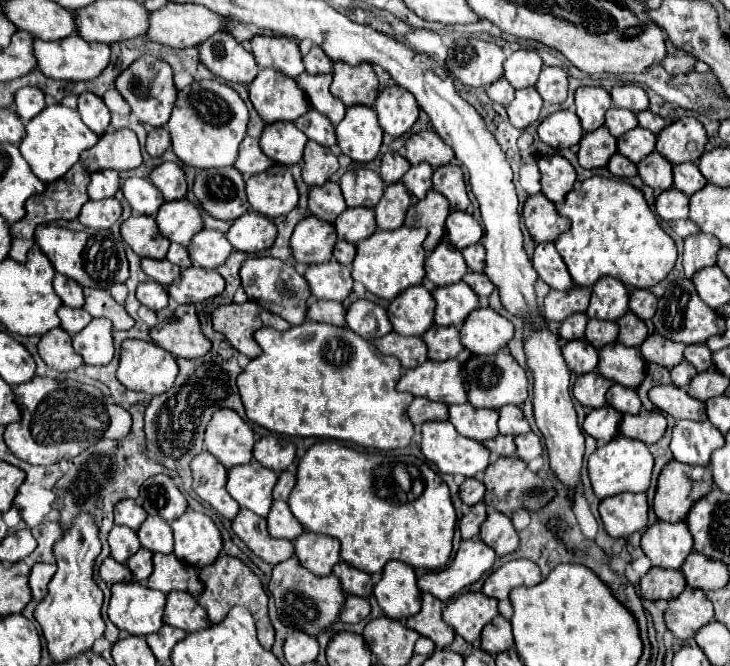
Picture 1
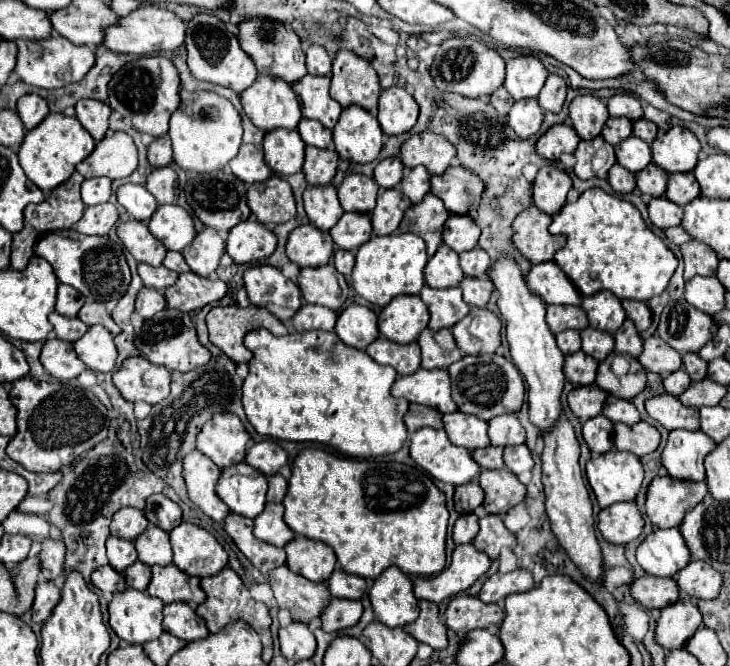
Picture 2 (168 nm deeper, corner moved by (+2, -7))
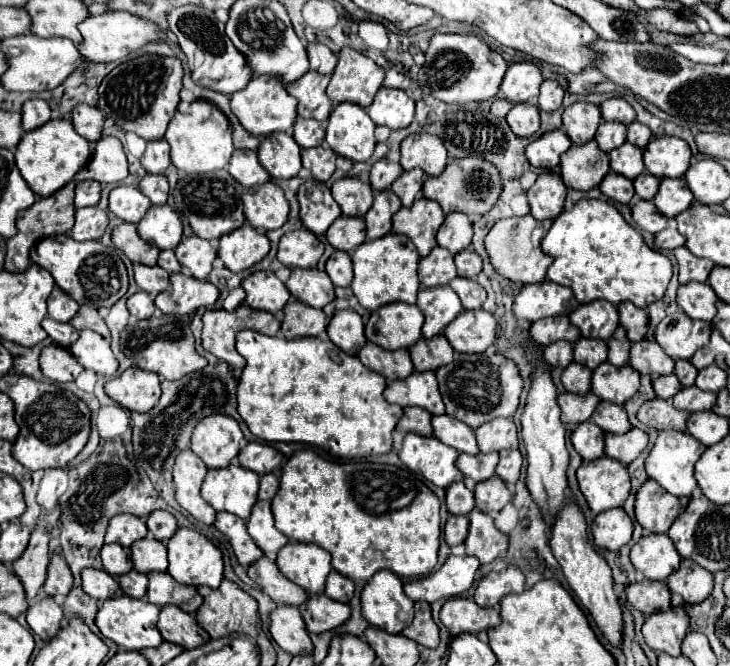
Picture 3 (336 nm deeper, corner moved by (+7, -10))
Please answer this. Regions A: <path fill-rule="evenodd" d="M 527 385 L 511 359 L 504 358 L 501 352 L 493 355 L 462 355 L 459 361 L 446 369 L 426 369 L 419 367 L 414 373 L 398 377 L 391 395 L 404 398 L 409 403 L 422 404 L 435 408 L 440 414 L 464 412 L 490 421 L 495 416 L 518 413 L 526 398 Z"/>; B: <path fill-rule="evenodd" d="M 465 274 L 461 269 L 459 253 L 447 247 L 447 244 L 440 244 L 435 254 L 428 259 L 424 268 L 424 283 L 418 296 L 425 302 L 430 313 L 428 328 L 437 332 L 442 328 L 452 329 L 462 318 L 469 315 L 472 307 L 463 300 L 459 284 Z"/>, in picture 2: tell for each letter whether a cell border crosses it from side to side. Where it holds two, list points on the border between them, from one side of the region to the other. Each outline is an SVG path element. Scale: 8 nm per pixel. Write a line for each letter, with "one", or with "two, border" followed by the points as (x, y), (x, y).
A: two, border (445, 369), (449, 375), (451, 397), (457, 404), (458, 410)
B: two, border (425, 284), (434, 288), (458, 286)

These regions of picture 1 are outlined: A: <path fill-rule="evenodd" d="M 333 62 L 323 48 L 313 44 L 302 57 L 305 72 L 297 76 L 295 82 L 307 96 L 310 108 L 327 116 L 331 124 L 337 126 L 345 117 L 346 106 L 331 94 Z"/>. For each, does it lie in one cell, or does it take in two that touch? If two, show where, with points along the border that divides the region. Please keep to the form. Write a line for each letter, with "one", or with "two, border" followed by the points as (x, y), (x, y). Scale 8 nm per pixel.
A: two, border (305, 72), (311, 74), (331, 73)

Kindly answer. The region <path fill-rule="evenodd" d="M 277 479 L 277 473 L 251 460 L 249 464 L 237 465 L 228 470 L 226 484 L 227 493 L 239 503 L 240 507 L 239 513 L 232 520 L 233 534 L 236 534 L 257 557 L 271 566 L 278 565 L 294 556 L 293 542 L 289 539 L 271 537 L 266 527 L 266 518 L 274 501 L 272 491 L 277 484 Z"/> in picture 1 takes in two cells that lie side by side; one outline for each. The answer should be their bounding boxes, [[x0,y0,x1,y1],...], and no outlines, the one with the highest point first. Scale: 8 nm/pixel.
[[226,460,277,518],[232,508,294,566]]

